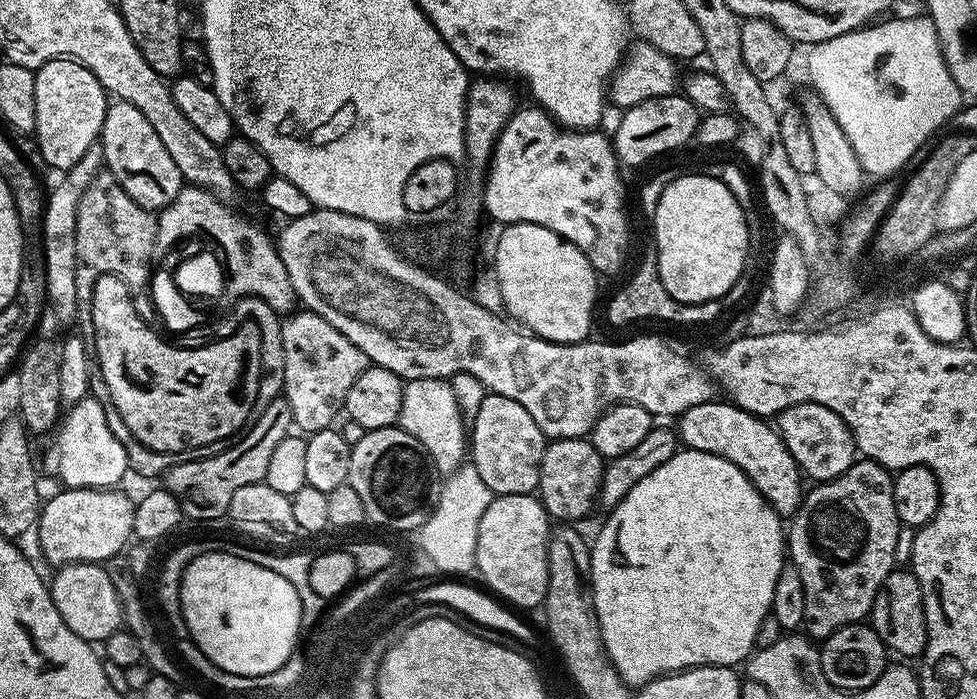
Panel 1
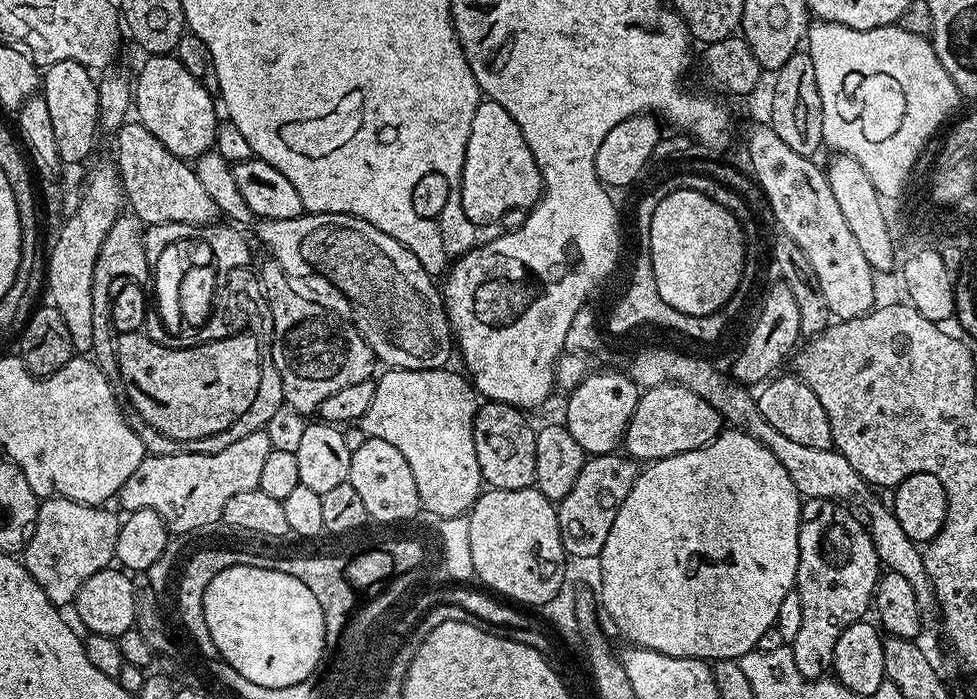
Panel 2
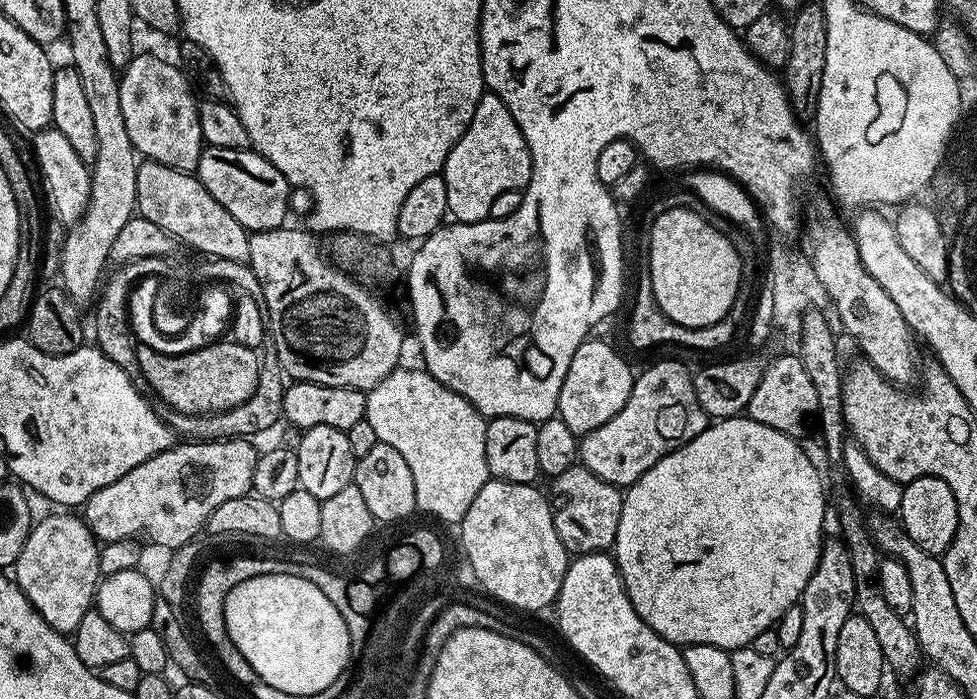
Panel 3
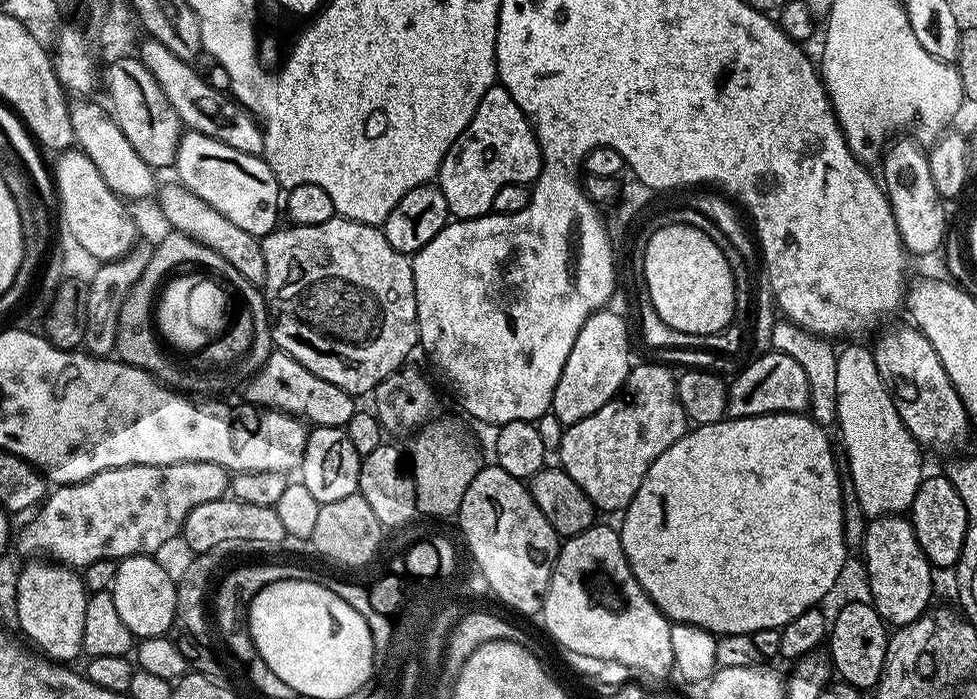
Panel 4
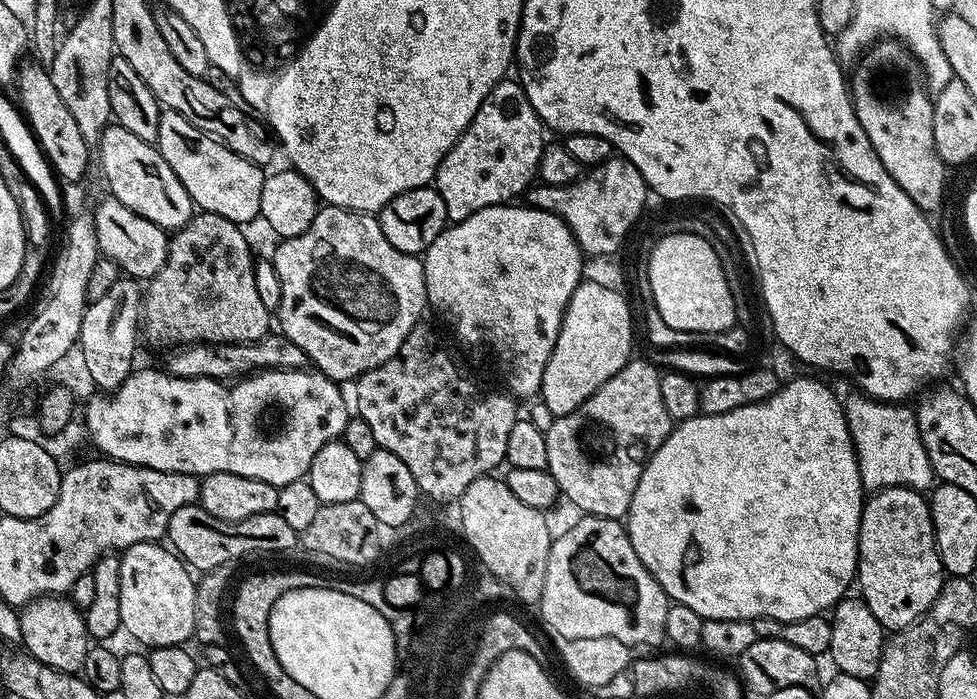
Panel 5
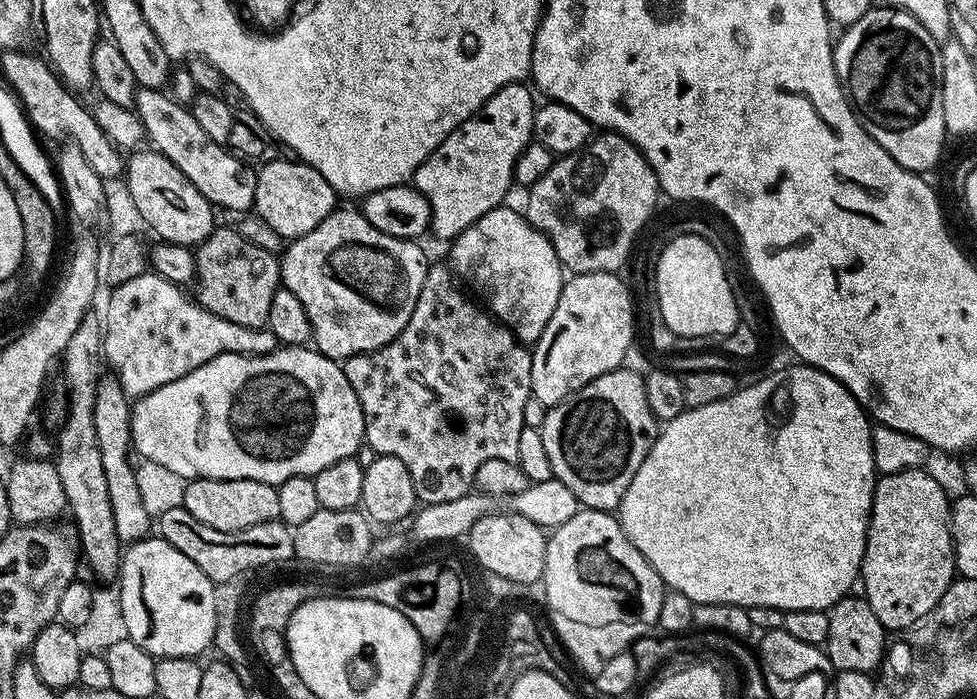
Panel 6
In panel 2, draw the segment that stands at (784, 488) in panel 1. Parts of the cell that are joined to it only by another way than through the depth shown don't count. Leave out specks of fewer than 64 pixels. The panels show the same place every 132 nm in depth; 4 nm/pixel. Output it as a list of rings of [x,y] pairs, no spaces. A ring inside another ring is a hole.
[[[659,384],[641,391],[622,448],[632,459],[641,462],[665,460],[683,452],[705,448],[721,431],[721,414],[710,406],[710,402],[706,402],[706,398],[681,384]]]

